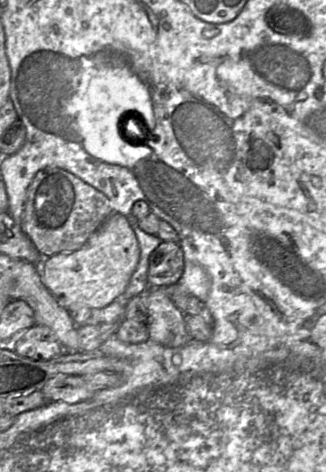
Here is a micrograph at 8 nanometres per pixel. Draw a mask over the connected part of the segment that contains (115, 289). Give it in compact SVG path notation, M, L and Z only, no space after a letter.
M113 212L80 249L43 259L40 275L45 287L62 307L104 308L121 298L137 268L139 257L140 246L129 219Z

